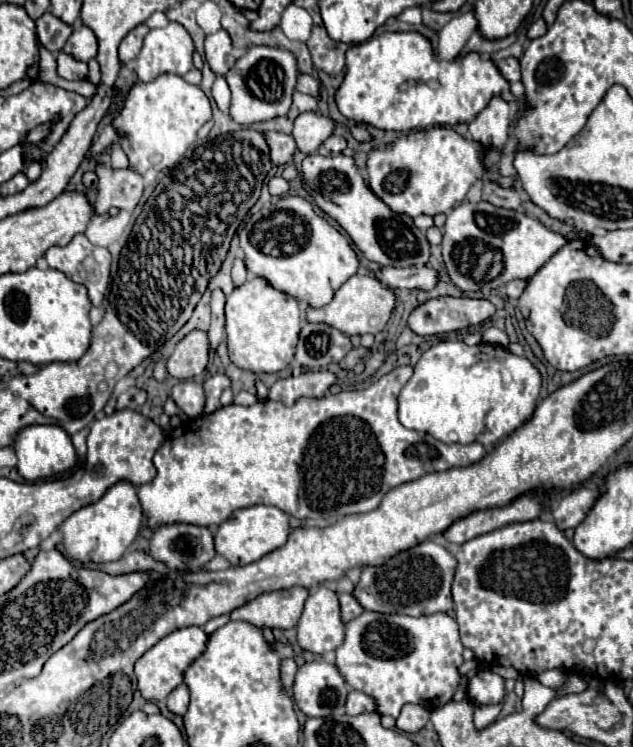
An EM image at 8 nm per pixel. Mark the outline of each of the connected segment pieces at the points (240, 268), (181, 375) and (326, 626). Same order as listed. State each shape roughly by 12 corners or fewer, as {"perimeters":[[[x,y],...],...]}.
{"perimeters":[[[242,257],[234,261],[234,285],[242,285],[248,279],[248,269]],[[190,331],[166,361],[176,379],[208,365],[206,331]],[[312,593],[298,621],[302,649],[324,655],[344,639],[338,595]]]}

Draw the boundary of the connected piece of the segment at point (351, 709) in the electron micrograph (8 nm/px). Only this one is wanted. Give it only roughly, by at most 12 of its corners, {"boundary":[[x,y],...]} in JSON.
{"boundary":[[350,691],[344,709],[348,715],[376,711],[372,697]]}

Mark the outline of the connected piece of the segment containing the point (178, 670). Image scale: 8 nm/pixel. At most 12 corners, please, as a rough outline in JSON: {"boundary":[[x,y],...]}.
{"boundary":[[200,627],[166,635],[136,661],[138,689],[166,699],[204,651]]}

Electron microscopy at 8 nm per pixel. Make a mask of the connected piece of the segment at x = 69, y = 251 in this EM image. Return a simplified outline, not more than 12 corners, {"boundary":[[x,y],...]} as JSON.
{"boundary":[[76,235],[50,247],[52,269],[88,289],[102,303],[110,281],[110,251]]}

